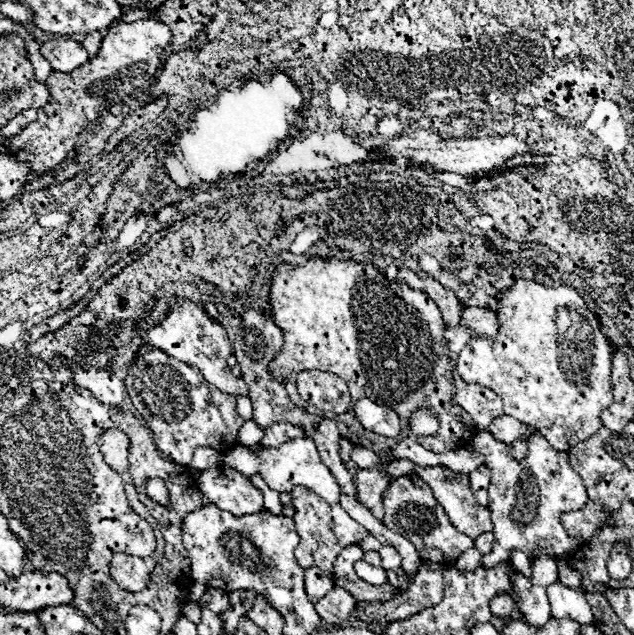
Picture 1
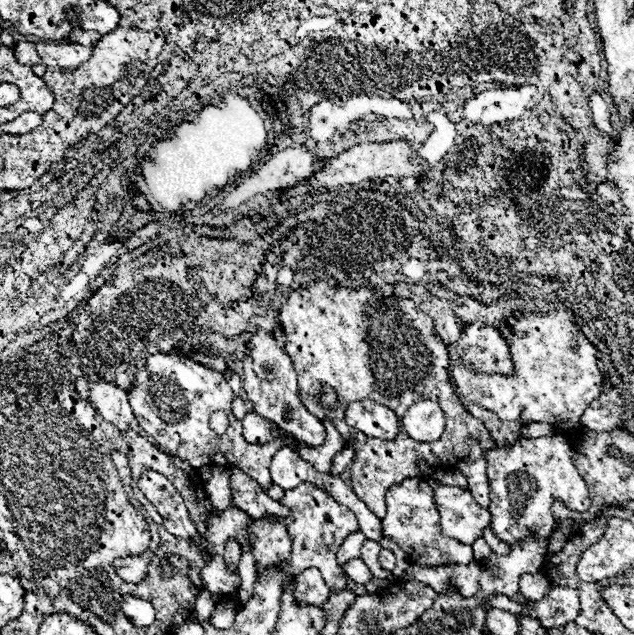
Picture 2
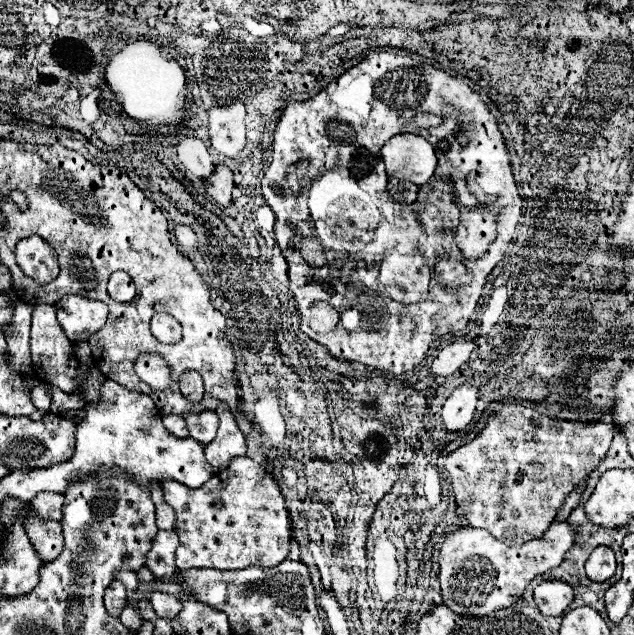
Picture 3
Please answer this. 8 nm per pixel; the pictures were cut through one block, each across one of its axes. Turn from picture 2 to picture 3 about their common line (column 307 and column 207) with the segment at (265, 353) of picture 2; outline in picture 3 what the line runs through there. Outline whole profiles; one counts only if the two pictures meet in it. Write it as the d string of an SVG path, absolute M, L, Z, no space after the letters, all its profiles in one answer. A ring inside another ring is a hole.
M206 410L206 412L198 412L198 414L182 414L182 418L188 424L190 436L194 440L198 440L202 446L206 446L208 442L212 442L212 438L216 438L216 430L218 430L218 414L214 410Z

